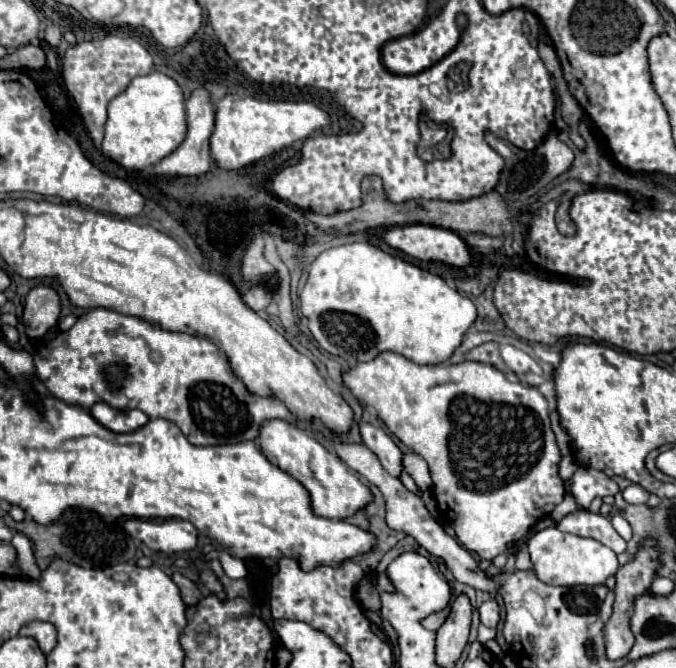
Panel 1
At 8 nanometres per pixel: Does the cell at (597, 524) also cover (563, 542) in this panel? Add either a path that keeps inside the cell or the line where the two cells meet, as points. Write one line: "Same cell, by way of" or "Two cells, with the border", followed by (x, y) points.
Two cells, with the border (533, 535), (546, 527), (555, 527), (566, 533), (596, 539), (596, 541), (600, 541), (606, 547), (610, 547), (617, 554)

